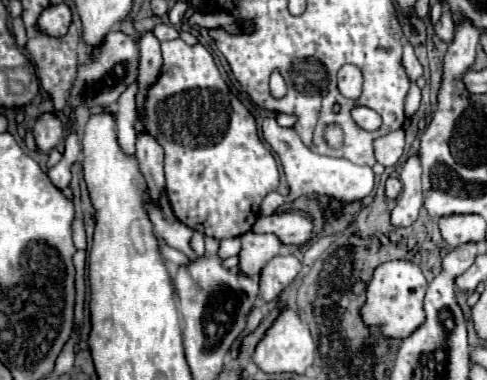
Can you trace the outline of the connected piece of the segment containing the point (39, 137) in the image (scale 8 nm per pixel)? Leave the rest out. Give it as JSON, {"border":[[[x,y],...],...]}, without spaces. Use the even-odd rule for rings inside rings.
{"border":[[[53,112],[43,114],[33,128],[33,136],[35,136],[39,152],[43,152],[43,154],[51,152],[63,138],[63,124],[57,118],[57,114],[53,114]]]}

